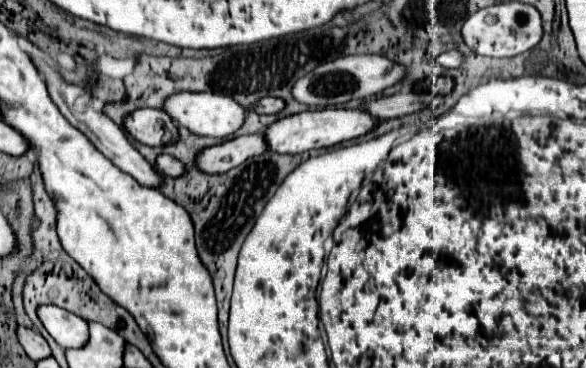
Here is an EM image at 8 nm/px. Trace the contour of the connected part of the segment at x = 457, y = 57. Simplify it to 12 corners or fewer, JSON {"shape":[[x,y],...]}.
{"shape":[[458,50],[444,52],[436,62],[444,68],[458,68],[462,54]]}

